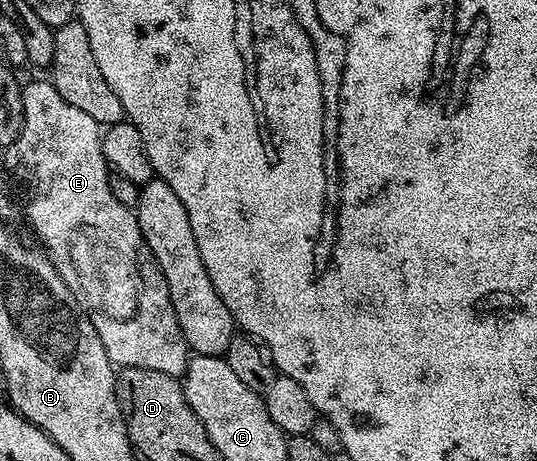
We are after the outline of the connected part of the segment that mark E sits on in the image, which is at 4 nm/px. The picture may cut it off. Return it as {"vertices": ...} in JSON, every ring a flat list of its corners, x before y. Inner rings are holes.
{"vertices":[[49,79,25,82,22,85,22,102,24,103,24,123,16,142,16,150,18,149,19,155,30,164,30,169,34,172,34,183,41,189,40,193,31,199,30,207,26,211,27,215,30,216,30,225,34,228,35,235,42,240,40,242,41,248,56,267,60,279,64,279,68,291,72,291,76,303,86,313,86,318,92,323,92,327,96,327,96,335,100,335,100,343,104,343,104,351,115,367,144,367,152,371,164,371,164,375,181,378,186,372,188,360,186,340,180,331,180,323,176,323,176,311,172,311,172,299,168,295,168,283,140,231,137,212,124,207,124,203,120,203,116,200,116,195,112,195,112,187,110,186,112,170,107,165,102,150,103,130,96,123,96,119,92,119,84,111,72,107,72,103,67,103,60,95,60,91,56,91,53,81]]}

